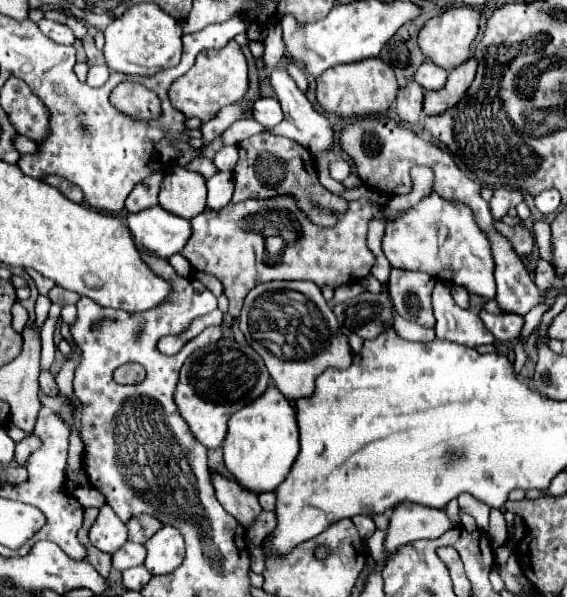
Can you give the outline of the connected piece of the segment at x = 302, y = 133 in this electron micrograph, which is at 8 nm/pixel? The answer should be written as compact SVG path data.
M273 69L269 73L269 81L275 89L275 95L283 107L283 113L285 113L285 119L275 125L275 135L283 135L283 137L289 137L293 141L297 141L299 145L305 145L305 149L309 149L313 155L319 155L319 153L329 153L331 151L331 145L333 145L333 131L329 127L329 121L317 113L313 109L313 105L309 103L309 99L297 89L295 81L289 77L289 73L285 69Z

